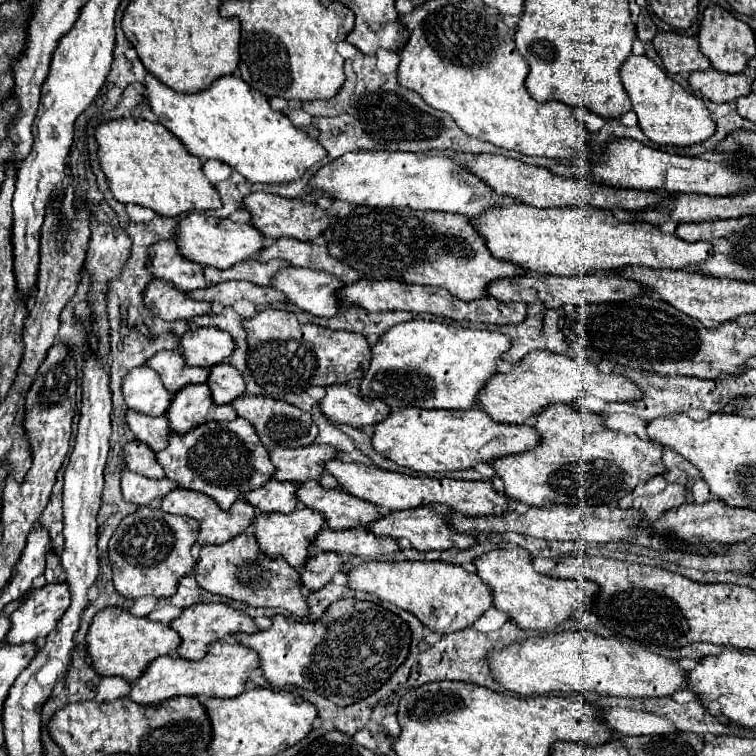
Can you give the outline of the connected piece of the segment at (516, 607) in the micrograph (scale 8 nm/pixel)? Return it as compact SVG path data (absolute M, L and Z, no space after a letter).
M513 547L511 551L493 549L477 557L473 563L477 567L477 575L493 591L495 609L509 613L511 621L521 629L553 629L555 625L565 621L573 611L591 607L591 601L597 595L597 585L591 581L555 579L537 573L531 565L531 555L521 547Z

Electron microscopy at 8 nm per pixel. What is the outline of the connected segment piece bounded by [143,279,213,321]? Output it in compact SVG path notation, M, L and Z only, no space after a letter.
M153 279L143 293L143 303L145 307L155 315L165 321L175 321L175 319L191 319L197 315L213 313L213 307L205 301L193 301L185 293L177 291L171 283Z

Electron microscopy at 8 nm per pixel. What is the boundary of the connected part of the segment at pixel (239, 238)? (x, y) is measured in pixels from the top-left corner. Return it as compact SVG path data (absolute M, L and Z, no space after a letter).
M191 213L185 219L181 219L179 225L175 227L175 243L177 243L179 253L185 259L199 263L203 267L211 265L217 269L227 269L239 261L245 261L251 257L255 259L257 251L261 251L261 247L263 247L263 235L249 223L241 225L241 223L233 223L229 219L221 219L221 217Z

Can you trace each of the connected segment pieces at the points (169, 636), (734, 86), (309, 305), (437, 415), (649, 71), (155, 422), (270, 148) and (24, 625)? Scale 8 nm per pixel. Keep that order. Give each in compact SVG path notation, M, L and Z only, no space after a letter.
M105 607L93 617L85 641L87 641L87 653L93 659L91 667L101 677L117 675L133 683L143 673L147 663L153 661L153 657L157 659L159 655L175 651L181 639L169 625L151 621L147 617L133 617L121 607Z
M709 67L705 71L693 73L689 77L689 83L713 103L729 103L741 95L749 95L753 79L745 73L721 73Z
M283 267L271 277L269 285L281 291L289 303L313 315L333 317L341 307L335 293L343 283L321 271Z
M407 407L389 413L381 423L377 423L371 443L377 453L401 467L419 473L435 473L469 469L481 461L523 453L539 443L539 435L529 425L499 425L479 407L463 411L421 411L417 407Z
M631 55L621 67L623 87L639 117L641 131L657 145L693 145L713 135L715 123L705 107L705 101L687 93L679 83L669 79L665 71L647 55Z
M127 411L125 421L127 421L129 429L133 431L133 435L137 437L137 441L145 443L153 451L165 449L167 437L169 437L169 427L167 427L165 417L151 417L145 413Z
M145 75L149 109L199 159L217 159L239 171L249 183L287 183L299 179L327 153L281 111L273 111L267 97L253 91L241 77L223 75L199 93L175 93L155 75Z
M65 583L45 585L25 593L21 605L11 613L11 627L7 631L7 645L25 645L45 639L55 627L57 619L69 607L69 589Z

